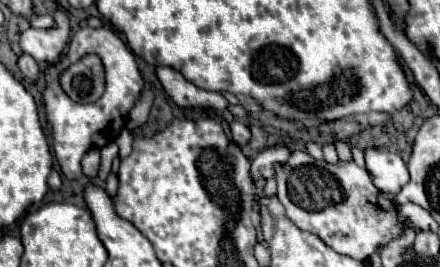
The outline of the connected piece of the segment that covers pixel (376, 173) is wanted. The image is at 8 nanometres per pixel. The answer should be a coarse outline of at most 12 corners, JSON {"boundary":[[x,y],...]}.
{"boundary":[[364,150],[366,170],[378,190],[398,194],[410,174],[388,150]]}

